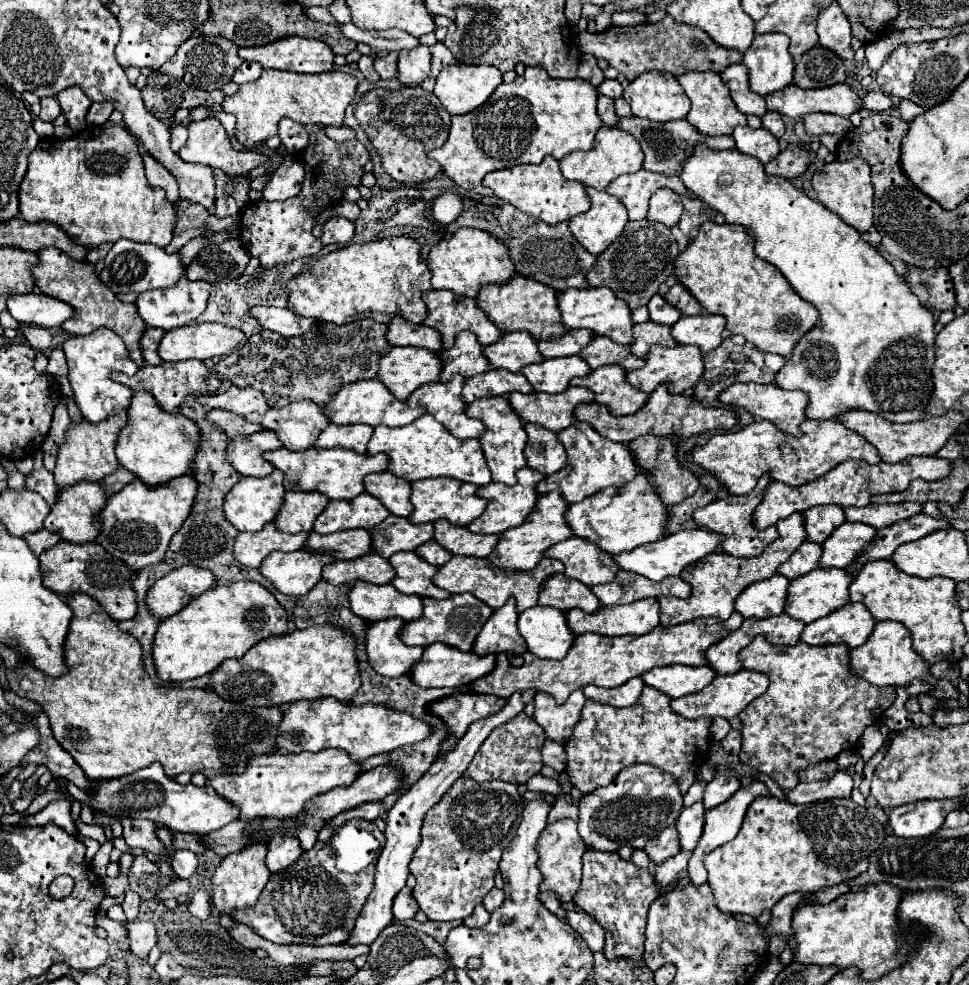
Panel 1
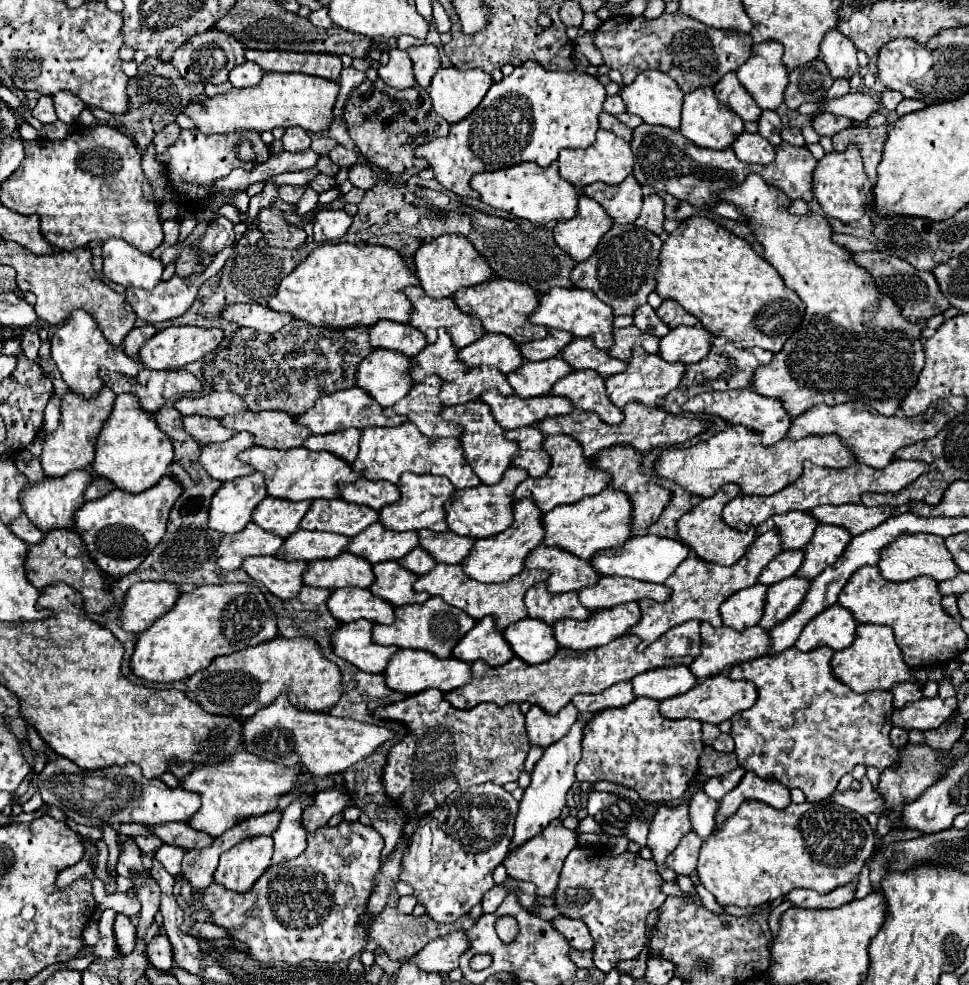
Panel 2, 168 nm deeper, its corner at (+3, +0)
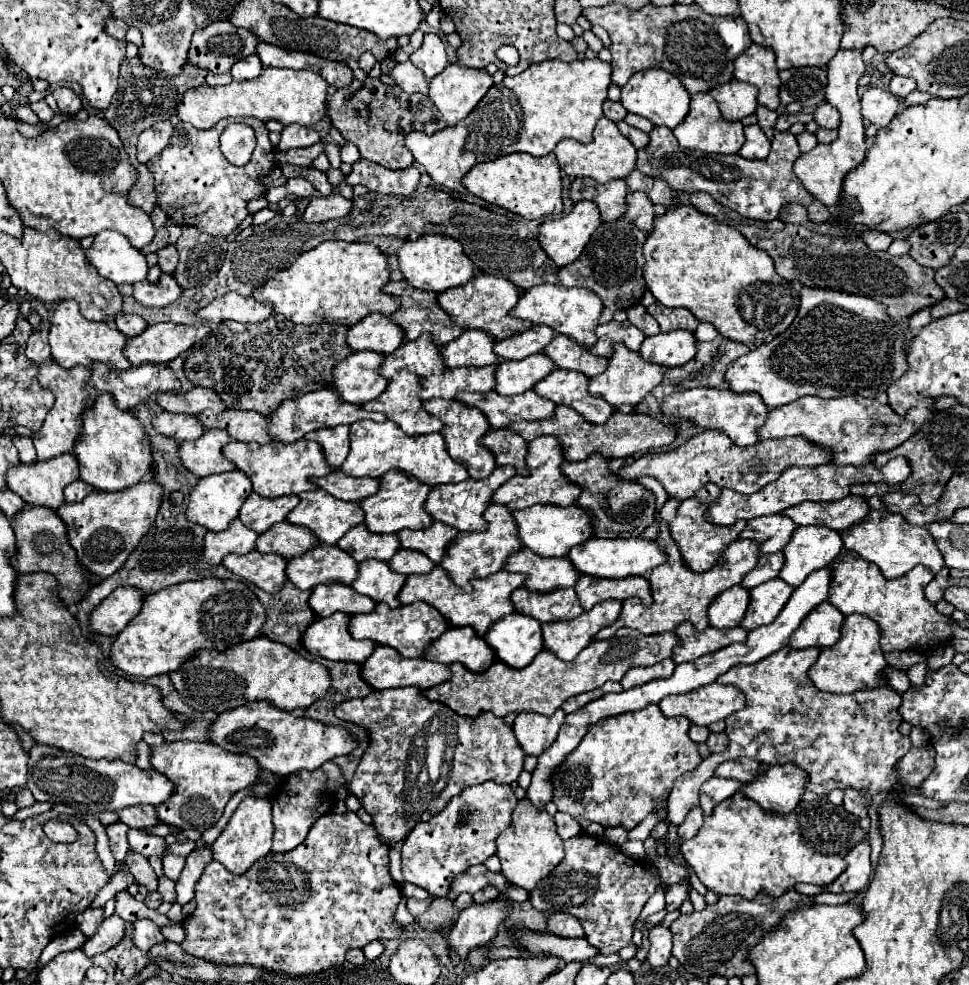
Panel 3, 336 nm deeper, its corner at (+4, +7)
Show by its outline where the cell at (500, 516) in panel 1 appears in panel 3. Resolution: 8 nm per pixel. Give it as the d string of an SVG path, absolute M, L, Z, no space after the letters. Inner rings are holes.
M503 465L503 467L495 467L493 473L485 479L467 479L463 483L451 483L451 485L439 485L433 487L429 497L427 497L427 513L441 523L453 525L457 531L485 531L487 523L483 519L483 511L491 505L491 495L495 493L495 489L499 489L505 481L509 481L515 475L515 467L511 465Z

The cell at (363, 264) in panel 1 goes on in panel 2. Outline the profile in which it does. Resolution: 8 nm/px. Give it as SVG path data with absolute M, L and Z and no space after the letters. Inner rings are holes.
M342 242L342 244L324 244L324 246L316 248L308 258L304 258L304 260L280 282L280 288L278 288L276 296L270 298L268 306L270 306L272 310L276 310L276 312L292 312L294 318L306 320L306 322L310 322L310 324L314 324L314 326L328 326L328 328L372 326L372 324L376 324L378 320L384 320L384 318L386 318L386 320L394 320L394 322L404 322L404 324L408 324L410 314L412 314L412 304L410 304L410 300L404 296L404 288L410 286L410 284L420 284L420 282L416 280L416 274L406 266L406 260L402 258L402 254L400 254L398 250L394 250L394 248L388 248L388 246L364 246L364 248L358 248L356 244L350 244L350 242Z

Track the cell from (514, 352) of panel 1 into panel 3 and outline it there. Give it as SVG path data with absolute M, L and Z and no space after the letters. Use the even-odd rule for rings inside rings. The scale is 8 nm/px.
M463 331L455 341L449 341L441 347L441 357L445 367L483 367L483 365L499 365L501 359L493 353L493 337L485 331Z

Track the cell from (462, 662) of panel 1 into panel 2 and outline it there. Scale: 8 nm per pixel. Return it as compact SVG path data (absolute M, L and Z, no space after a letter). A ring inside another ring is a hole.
M400 650L388 662L384 676L386 676L386 682L392 690L406 692L406 694L416 694L416 692L422 692L422 690L428 690L428 688L438 688L442 692L450 692L454 688L468 684L468 680L472 680L472 670L470 670L468 662L462 662L462 660L456 660L456 658L440 660L438 656L428 656L428 652Z

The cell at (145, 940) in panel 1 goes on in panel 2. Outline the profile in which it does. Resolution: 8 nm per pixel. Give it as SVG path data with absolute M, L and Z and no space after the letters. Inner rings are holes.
M150 878L144 886L137 890L137 898L141 903L140 922L138 922L138 928L136 928L136 938L138 940L144 940L147 929L155 921L154 917L159 911L160 906L160 888L157 882Z

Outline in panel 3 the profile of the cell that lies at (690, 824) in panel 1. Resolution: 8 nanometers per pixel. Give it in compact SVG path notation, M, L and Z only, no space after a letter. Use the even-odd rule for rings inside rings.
M723 777L707 779L707 783L703 783L703 787L701 787L701 809L703 809L703 815L709 817L713 813L713 809L721 801L729 799L731 795L735 795L741 787L743 787L743 783L735 781L735 779L723 779Z

